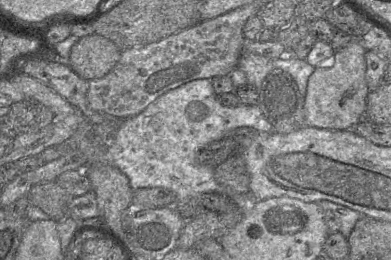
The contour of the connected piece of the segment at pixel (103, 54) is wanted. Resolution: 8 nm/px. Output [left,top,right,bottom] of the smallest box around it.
[68,33,121,80]

